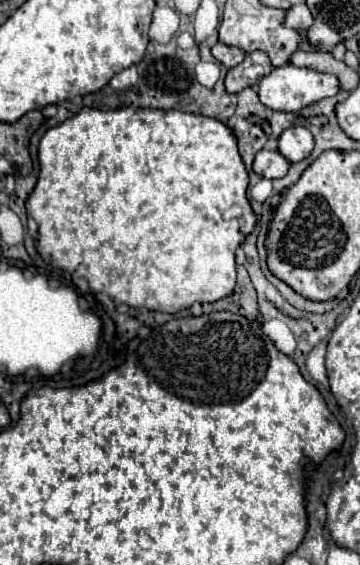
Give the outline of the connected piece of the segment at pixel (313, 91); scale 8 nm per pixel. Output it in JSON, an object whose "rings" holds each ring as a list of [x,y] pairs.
{"rings":[[[281,65],[281,67],[273,67],[273,71],[265,77],[261,77],[261,81],[257,83],[257,95],[259,101],[275,111],[301,111],[303,107],[323,99],[323,97],[331,97],[335,93],[339,93],[339,81],[333,75],[323,75],[317,73],[313,69],[299,69],[293,65]]]}

